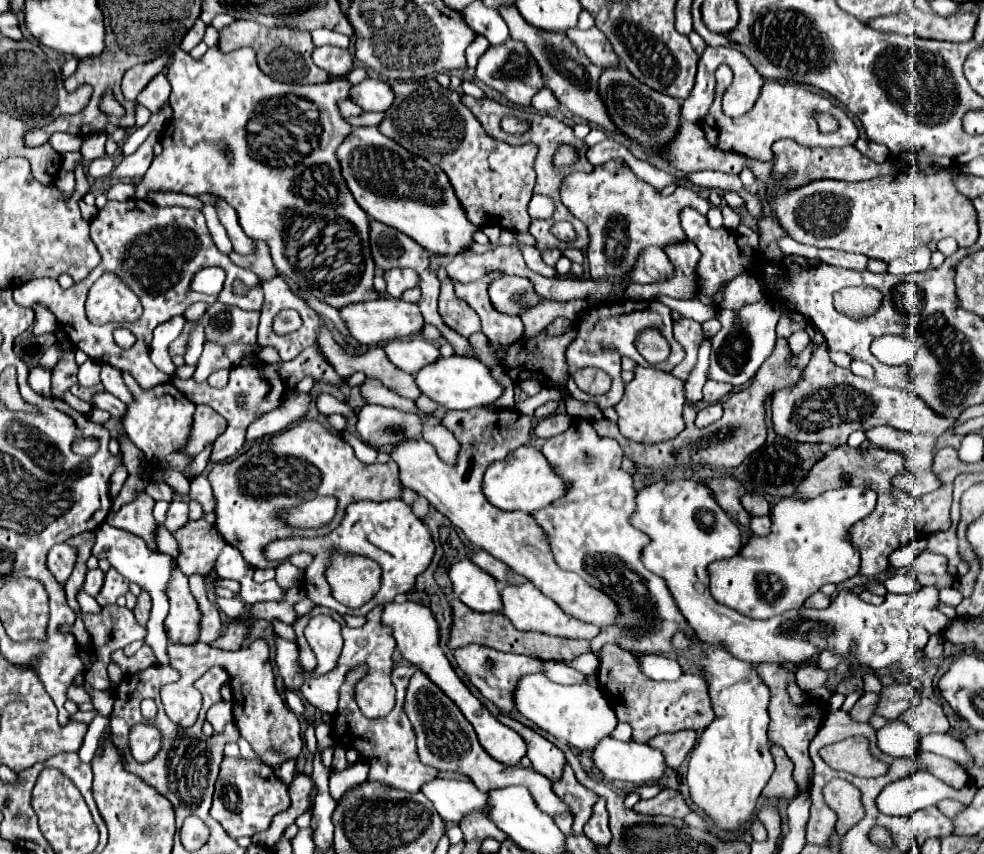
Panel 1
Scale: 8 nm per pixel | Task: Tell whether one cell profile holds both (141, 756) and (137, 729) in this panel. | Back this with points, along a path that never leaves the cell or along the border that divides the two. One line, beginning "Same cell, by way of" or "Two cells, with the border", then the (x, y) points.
Same cell, by way of (134, 743)

